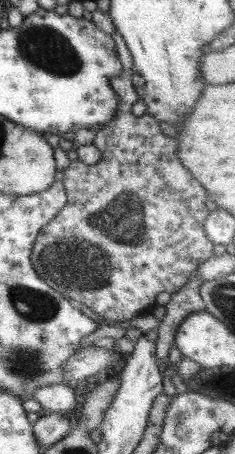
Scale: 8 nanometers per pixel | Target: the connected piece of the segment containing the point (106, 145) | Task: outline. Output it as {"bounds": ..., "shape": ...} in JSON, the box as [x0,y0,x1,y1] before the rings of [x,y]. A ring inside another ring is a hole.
{"bounds":[29,30,213,323],"shape":[[[114,30],[111,38],[115,43],[117,56],[122,66],[122,73],[111,79],[112,89],[116,92],[116,96],[118,96],[116,113],[112,115],[112,119],[108,119],[108,123],[104,123],[104,127],[100,127],[96,131],[96,135],[92,141],[92,144],[100,151],[100,159],[94,165],[80,163],[77,159],[69,161],[61,180],[66,194],[66,203],[64,203],[64,207],[60,207],[56,211],[56,215],[48,223],[44,223],[44,227],[40,227],[40,231],[38,231],[38,235],[34,239],[34,243],[32,243],[29,257],[32,268],[34,268],[38,277],[43,279],[44,283],[48,284],[48,287],[58,292],[62,297],[74,301],[74,303],[77,302],[80,305],[85,305],[85,307],[88,307],[88,309],[91,309],[96,315],[100,315],[100,317],[109,323],[130,320],[137,314],[152,311],[156,306],[154,298],[158,293],[171,294],[178,291],[189,280],[189,277],[192,276],[192,271],[196,269],[196,265],[200,265],[200,263],[205,262],[206,259],[213,255],[212,242],[206,238],[203,226],[204,220],[209,214],[204,204],[204,200],[207,199],[206,192],[196,179],[192,177],[192,174],[180,164],[180,160],[176,156],[177,140],[163,135],[158,122],[152,119],[152,116],[145,113],[141,116],[134,116],[130,112],[132,103],[138,101],[138,94],[134,93],[134,86],[131,82],[130,70],[132,58],[130,57],[128,48],[124,45],[124,40],[122,40],[116,30]]]}

